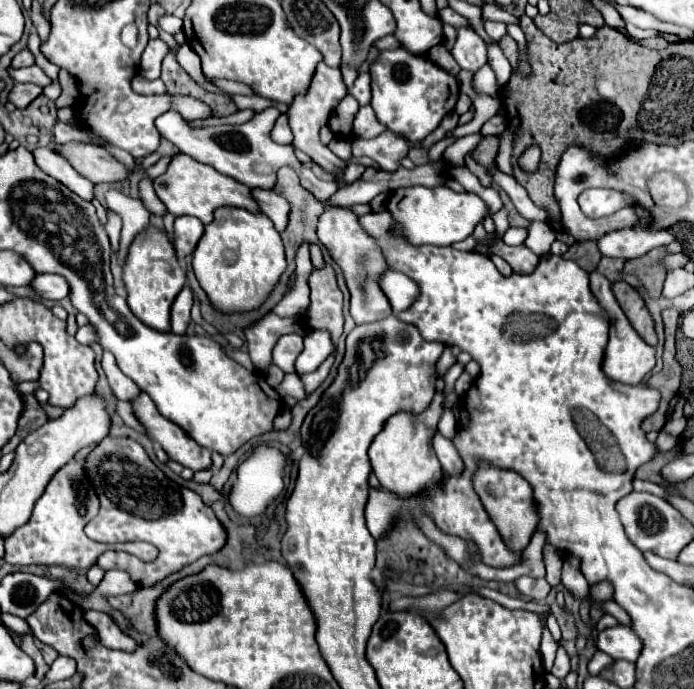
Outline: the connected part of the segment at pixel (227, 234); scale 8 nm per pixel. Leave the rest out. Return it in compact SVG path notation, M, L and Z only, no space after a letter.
M234 206L216 208L214 220L204 226L202 240L192 256L200 286L222 312L258 308L286 268L282 238L274 224L270 224L270 218L264 212L246 212L246 208L240 210Z

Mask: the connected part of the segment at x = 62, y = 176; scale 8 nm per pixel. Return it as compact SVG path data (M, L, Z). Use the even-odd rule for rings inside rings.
M36 148L32 154L34 154L34 160L36 160L36 166L42 172L46 172L48 176L56 178L58 182L66 184L72 192L76 192L84 200L92 200L94 198L92 182L86 180L84 176L80 176L72 168L72 164L66 158L62 158L58 152L54 152L52 148Z

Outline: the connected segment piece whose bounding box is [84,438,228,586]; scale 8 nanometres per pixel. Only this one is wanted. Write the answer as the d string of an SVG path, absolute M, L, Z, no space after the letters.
M104 438L98 448L88 454L86 472L100 498L100 512L86 524L86 536L96 542L144 540L160 550L158 560L150 564L126 552L104 552L96 562L102 570L124 570L138 586L150 586L180 570L184 564L226 546L228 534L214 510L204 504L196 492L166 478L138 442L130 438Z

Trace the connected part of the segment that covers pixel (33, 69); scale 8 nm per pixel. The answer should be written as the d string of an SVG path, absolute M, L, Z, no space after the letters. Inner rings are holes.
M36 64L34 66L28 66L28 68L20 68L20 70L8 68L8 72L14 78L14 82L34 82L40 88L46 88L48 84L52 84L52 78L44 74Z

